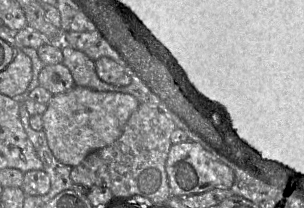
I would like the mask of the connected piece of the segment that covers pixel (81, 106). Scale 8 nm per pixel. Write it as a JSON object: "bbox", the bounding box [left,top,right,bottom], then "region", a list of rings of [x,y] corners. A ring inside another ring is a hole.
{"bbox":[42,86,139,167],"region":[[[80,86],[53,95],[42,115],[48,146],[59,162],[75,167],[90,153],[113,144],[139,105],[131,94],[96,91]]]}

